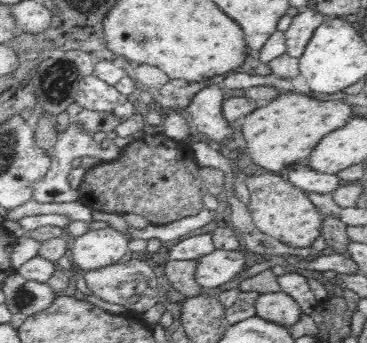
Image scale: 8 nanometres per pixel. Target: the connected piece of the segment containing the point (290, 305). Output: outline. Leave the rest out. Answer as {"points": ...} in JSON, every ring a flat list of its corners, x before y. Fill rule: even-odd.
{"points":[[286,292,259,295,255,304,256,317,276,323,281,327,294,325,303,311,301,300,289,297]]}

